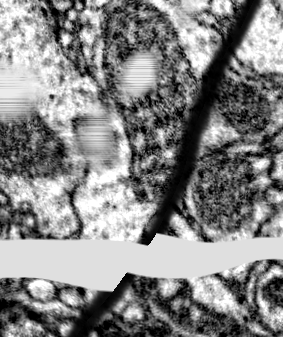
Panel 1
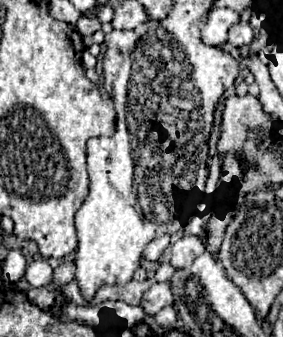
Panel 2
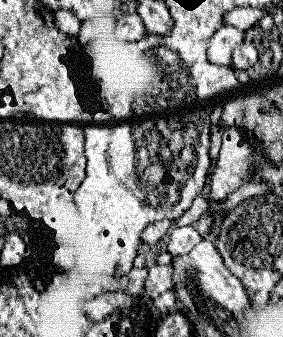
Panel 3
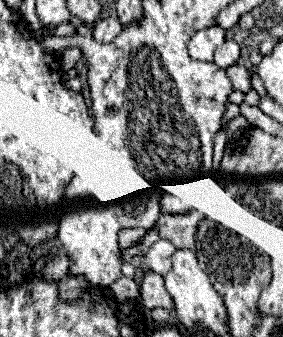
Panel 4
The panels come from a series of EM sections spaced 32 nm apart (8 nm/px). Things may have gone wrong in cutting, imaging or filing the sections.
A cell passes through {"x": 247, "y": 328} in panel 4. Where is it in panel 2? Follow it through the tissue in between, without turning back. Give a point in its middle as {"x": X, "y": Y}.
{"x": 260, "y": 252}

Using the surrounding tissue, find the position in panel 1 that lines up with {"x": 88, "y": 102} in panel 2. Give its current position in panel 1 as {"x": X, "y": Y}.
{"x": 66, "y": 79}

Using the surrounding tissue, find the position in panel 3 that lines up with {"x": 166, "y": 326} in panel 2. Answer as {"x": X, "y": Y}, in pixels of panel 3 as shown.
{"x": 164, "y": 310}

